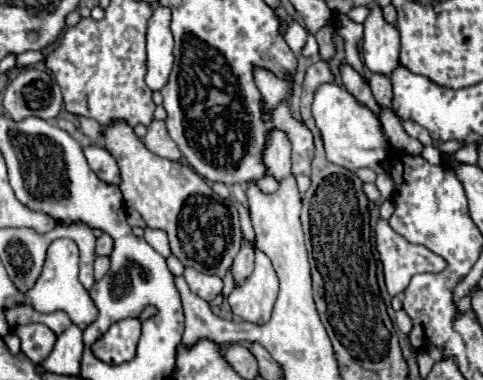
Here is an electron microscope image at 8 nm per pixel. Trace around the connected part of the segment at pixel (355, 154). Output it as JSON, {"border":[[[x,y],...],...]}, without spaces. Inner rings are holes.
{"border":[[[334,82],[322,84],[314,92],[314,102],[312,102],[312,116],[316,120],[316,126],[320,128],[322,140],[324,140],[324,150],[326,158],[332,164],[338,164],[348,170],[358,170],[358,168],[372,168],[378,174],[386,172],[386,136],[380,130],[380,120],[376,114],[372,114],[368,108],[360,106],[352,94],[344,86],[338,86]]]}

